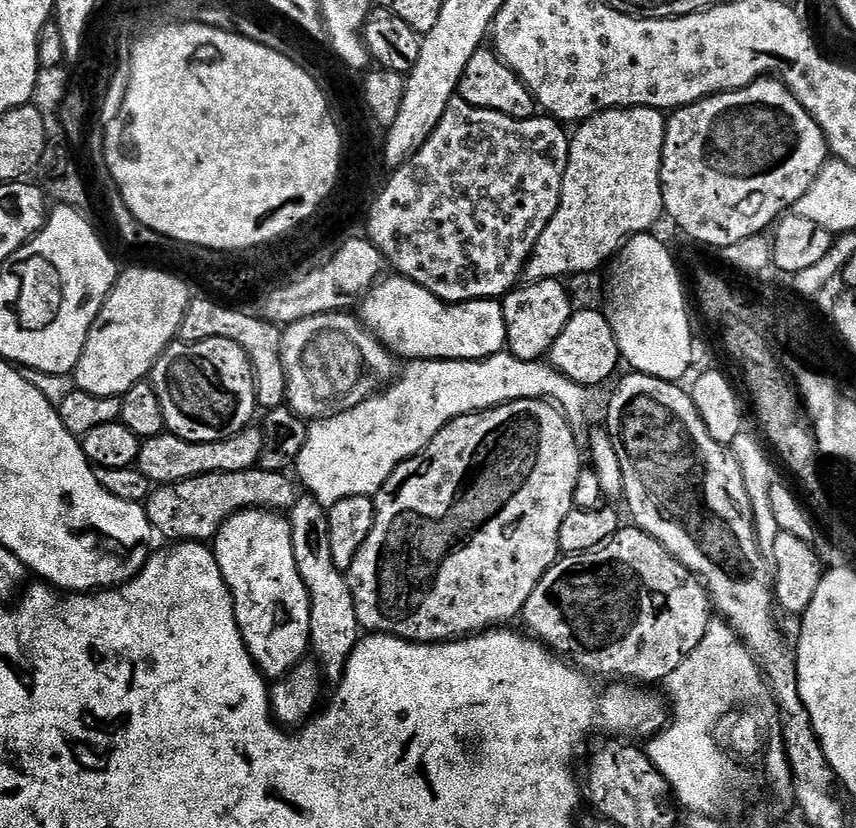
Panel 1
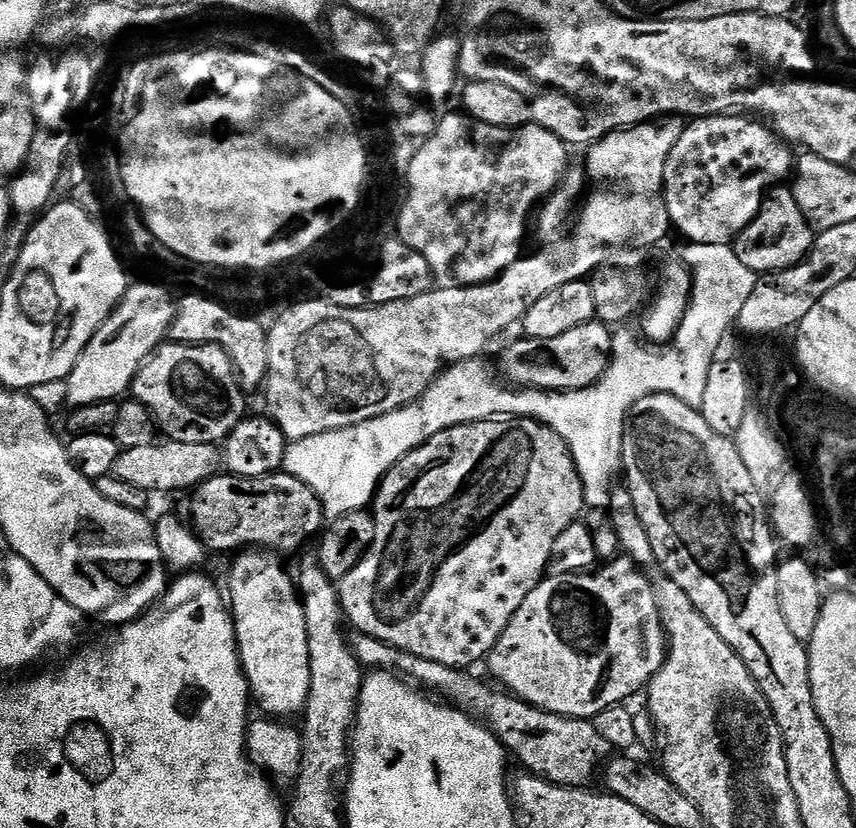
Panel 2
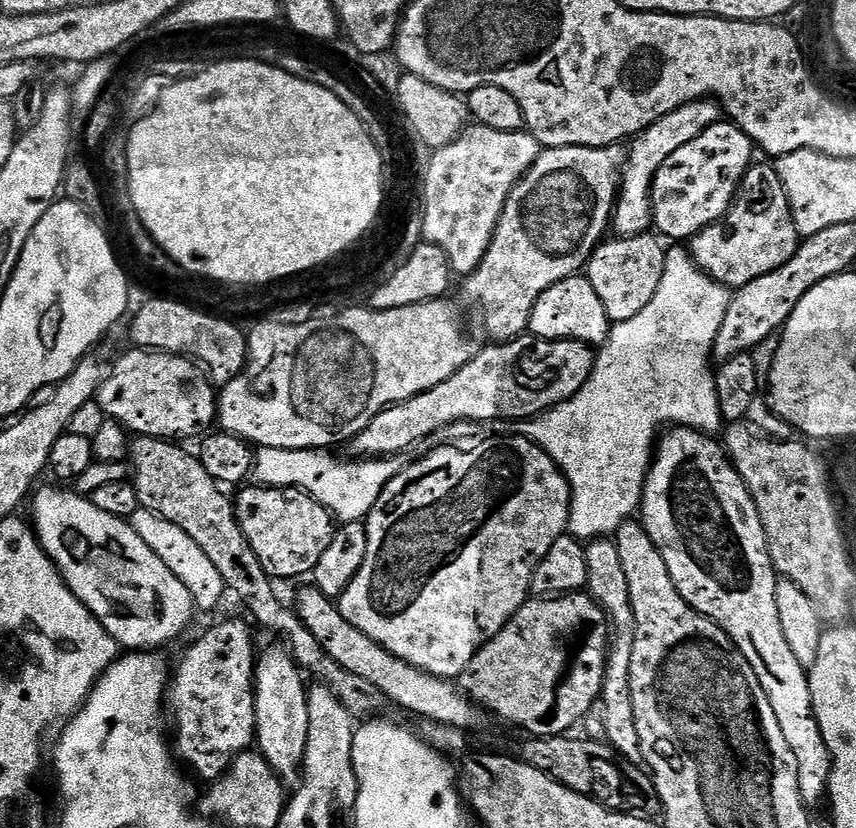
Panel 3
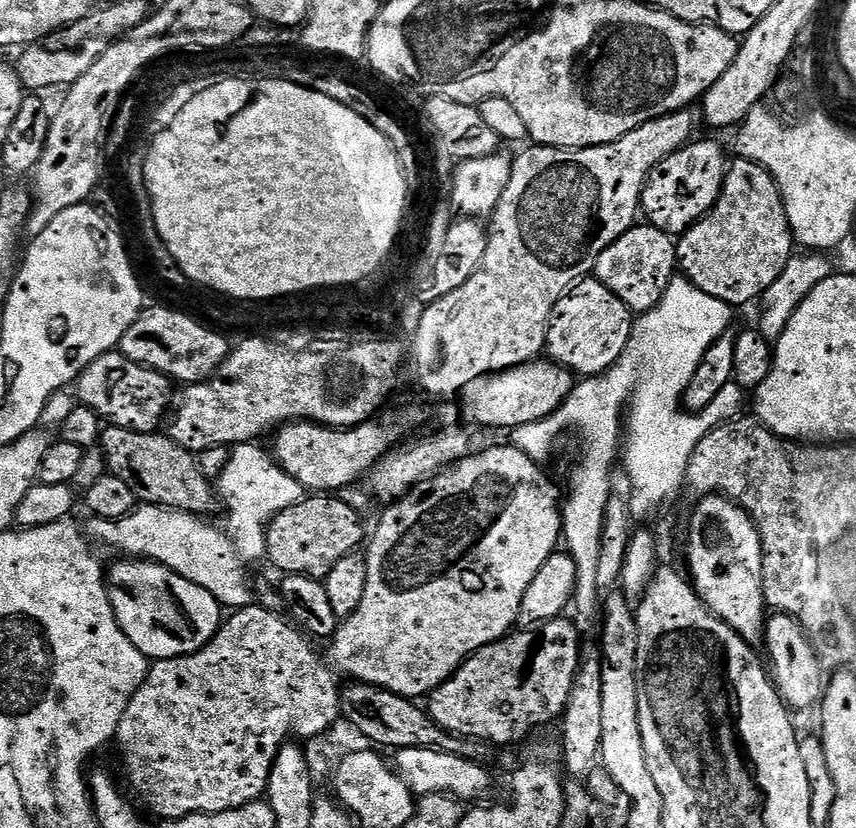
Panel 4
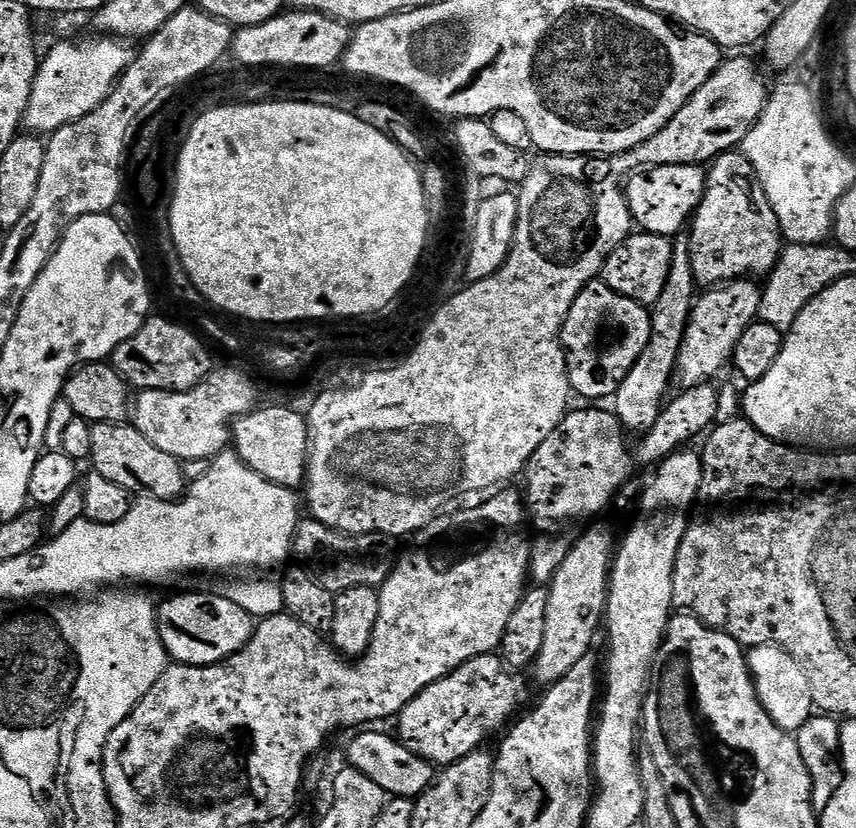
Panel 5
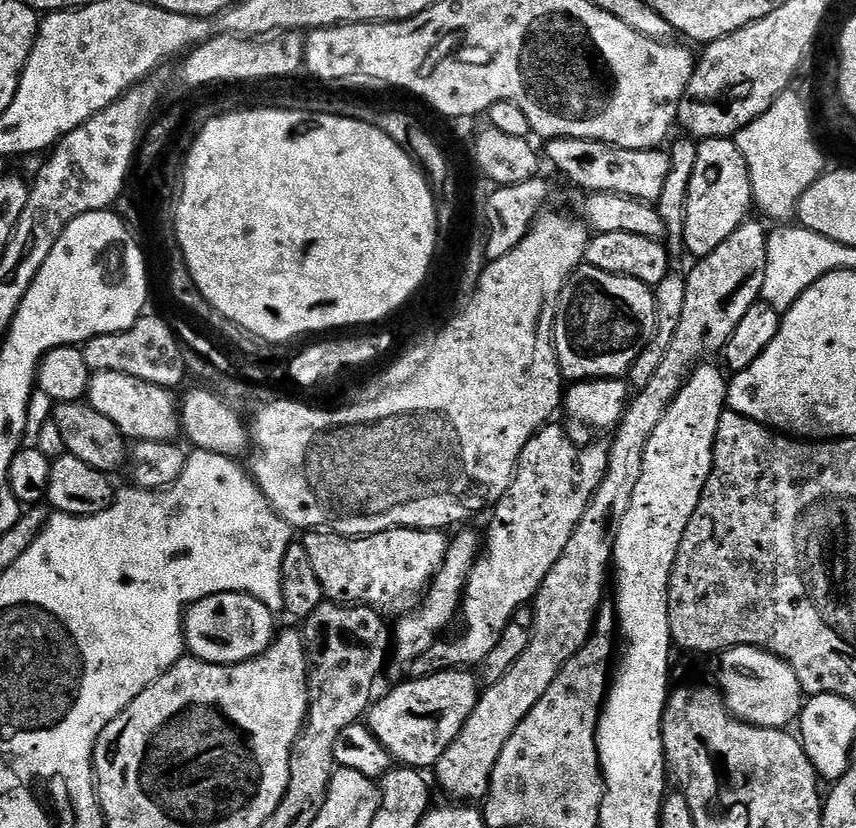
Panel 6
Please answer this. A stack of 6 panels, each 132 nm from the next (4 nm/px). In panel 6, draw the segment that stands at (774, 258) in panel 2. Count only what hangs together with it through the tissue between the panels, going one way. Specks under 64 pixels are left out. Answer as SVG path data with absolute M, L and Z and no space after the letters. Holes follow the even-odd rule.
M731 139L705 140L696 149L696 165L690 178L690 190L686 202L686 222L684 223L684 248L693 252L693 257L712 255L724 240L743 226L749 219L748 211L753 211L752 183L748 167L740 149Z

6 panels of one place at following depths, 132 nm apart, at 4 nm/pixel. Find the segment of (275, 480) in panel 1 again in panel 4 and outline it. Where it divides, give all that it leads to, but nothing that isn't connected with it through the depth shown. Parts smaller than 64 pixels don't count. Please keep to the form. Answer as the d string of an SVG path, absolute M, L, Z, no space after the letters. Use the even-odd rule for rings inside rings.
M328 494L323 498L305 495L300 503L282 510L268 523L267 563L281 568L284 574L309 576L323 581L330 570L342 562L344 556L349 556L365 543L366 532L364 536L364 524L360 521L360 515L357 509L350 507L347 499L339 495Z

